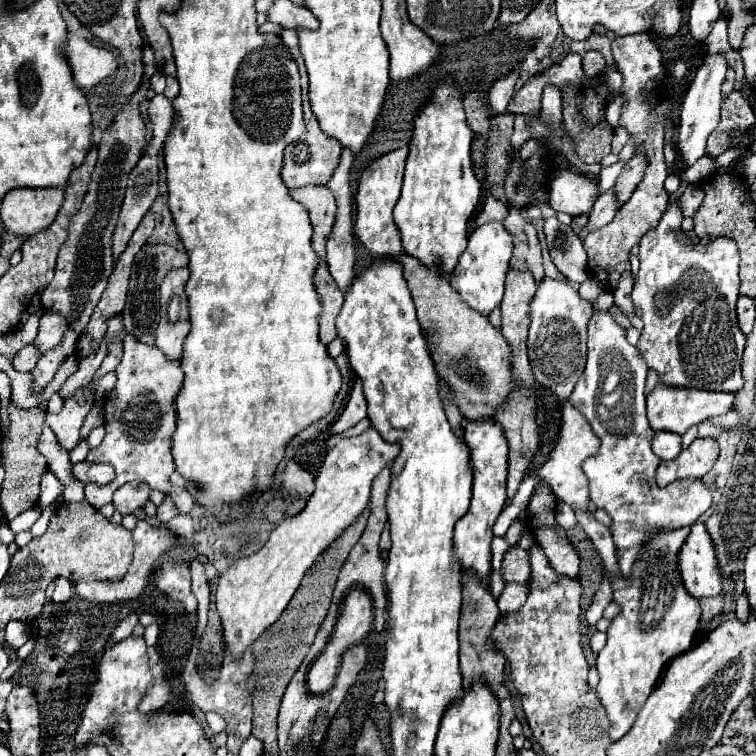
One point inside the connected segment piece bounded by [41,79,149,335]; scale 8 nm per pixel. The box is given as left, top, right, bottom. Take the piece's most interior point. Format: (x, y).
(85, 261)

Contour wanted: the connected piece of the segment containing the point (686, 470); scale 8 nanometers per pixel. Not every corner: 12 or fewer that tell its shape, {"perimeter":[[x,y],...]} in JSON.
{"perimeter":[[713,437],[661,461],[657,485],[703,477],[719,457]]}

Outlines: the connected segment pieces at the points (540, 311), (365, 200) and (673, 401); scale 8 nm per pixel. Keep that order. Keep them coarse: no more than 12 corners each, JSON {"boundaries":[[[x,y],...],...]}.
{"boundaries":[[[555,279],[531,303],[535,381],[567,399],[593,305]],[[407,151],[375,159],[355,193],[355,235],[371,255],[399,255],[393,207]],[[659,383],[647,395],[653,431],[683,435],[733,409],[733,393]]]}

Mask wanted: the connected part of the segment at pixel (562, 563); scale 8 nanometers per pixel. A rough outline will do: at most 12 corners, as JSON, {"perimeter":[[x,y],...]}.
{"perimeter":[[535,529],[549,563],[561,575],[579,575],[579,555],[567,535]]}

